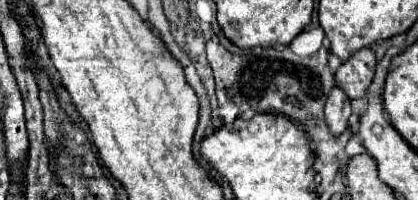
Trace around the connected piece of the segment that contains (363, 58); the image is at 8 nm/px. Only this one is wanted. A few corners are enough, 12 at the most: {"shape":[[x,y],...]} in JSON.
{"shape":[[371,48],[357,50],[335,72],[335,84],[363,98],[375,72]]}

